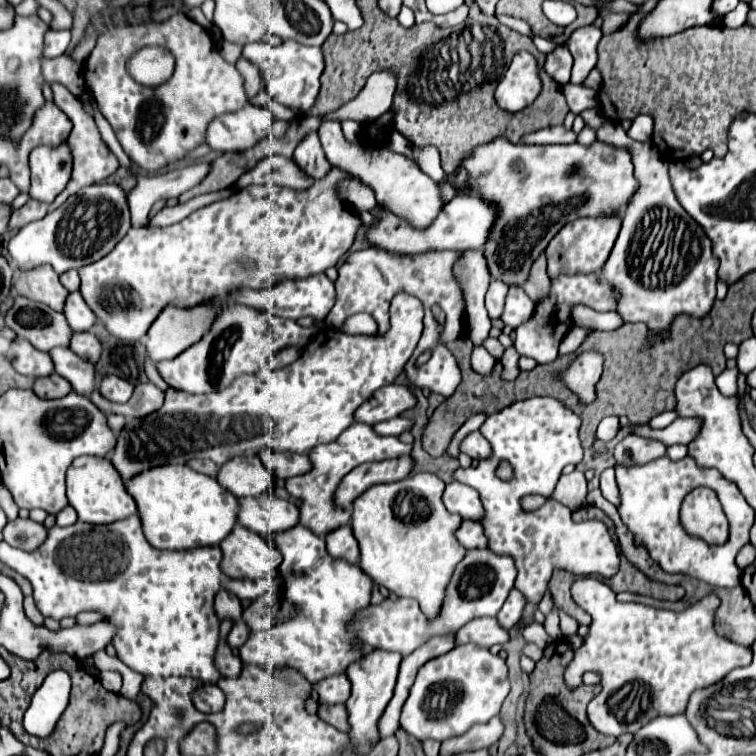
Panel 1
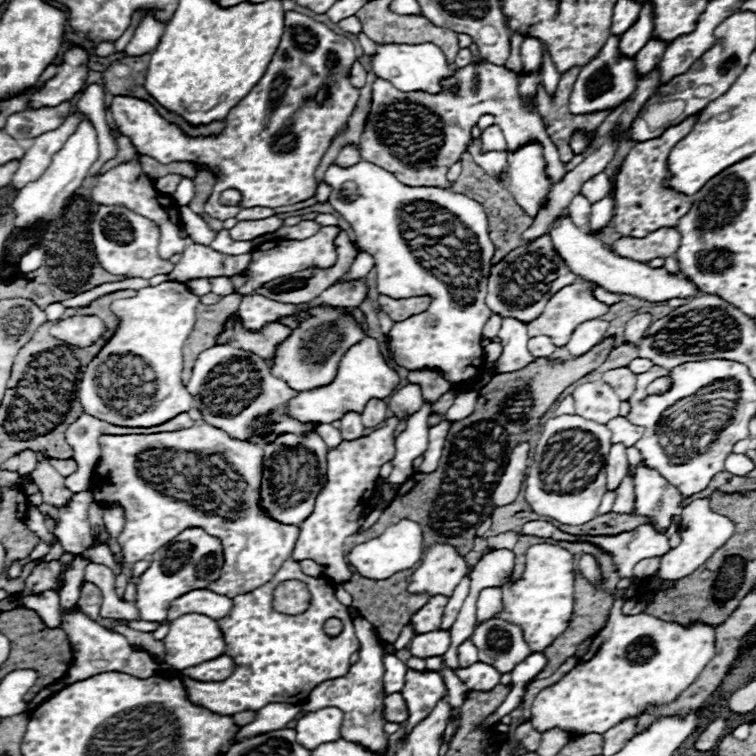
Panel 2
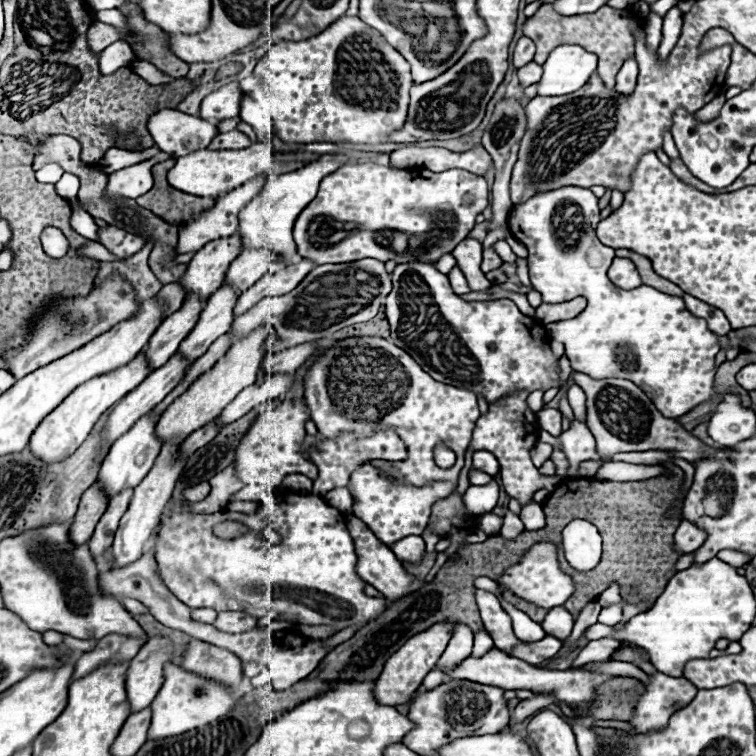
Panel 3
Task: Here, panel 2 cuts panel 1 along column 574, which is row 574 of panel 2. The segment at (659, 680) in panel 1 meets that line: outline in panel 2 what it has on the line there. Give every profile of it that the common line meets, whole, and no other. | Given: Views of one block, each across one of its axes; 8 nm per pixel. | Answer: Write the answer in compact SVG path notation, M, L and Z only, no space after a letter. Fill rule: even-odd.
M694 500L686 506L702 506L700 512L690 512L690 508L684 512L682 516L682 544L676 546L674 550L670 550L666 556L662 556L660 568L656 572L658 578L662 580L679 580L689 575L689 570L694 570L694 564L702 564L710 558L710 554L714 554L714 548L722 546L722 542L726 542L726 538L730 538L730 534L734 532L734 524L726 518L726 516L718 516L708 508L708 500ZM584 554L584 556L580 558L580 562L578 562L578 570L580 570L582 576L584 576L588 582L592 582L594 586L600 584L600 564L598 564L598 560L596 560L594 556Z

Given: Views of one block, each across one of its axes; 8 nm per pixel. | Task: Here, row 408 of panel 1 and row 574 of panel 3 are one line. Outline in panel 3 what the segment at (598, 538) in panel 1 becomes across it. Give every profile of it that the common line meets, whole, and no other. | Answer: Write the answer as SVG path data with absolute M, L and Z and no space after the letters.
M536 542L526 554L522 554L522 560L518 560L514 566L506 568L506 574L502 578L496 578L498 592L510 590L512 594L518 594L522 600L532 602L534 606L560 606L574 594L574 580L570 574L564 574L558 564L558 552L554 542Z

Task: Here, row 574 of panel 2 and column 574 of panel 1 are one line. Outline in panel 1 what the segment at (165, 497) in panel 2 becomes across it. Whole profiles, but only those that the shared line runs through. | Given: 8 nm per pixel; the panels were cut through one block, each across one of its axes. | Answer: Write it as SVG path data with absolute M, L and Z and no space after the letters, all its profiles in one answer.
M620 214L612 216L598 216L598 218L578 218L574 222L568 222L562 226L562 230L552 238L552 242L546 248L548 256L548 276L554 278L558 274L580 274L580 272L594 272L602 268L608 260L608 254L618 238L622 224Z

